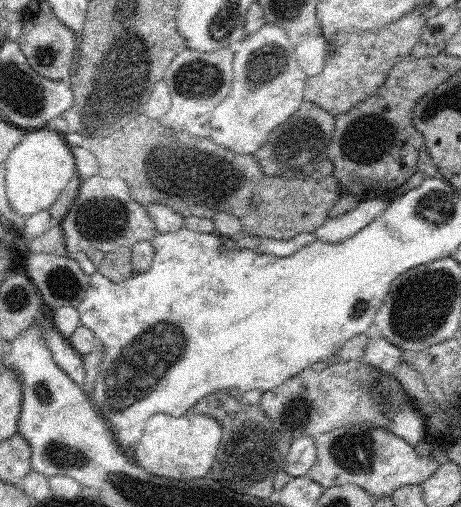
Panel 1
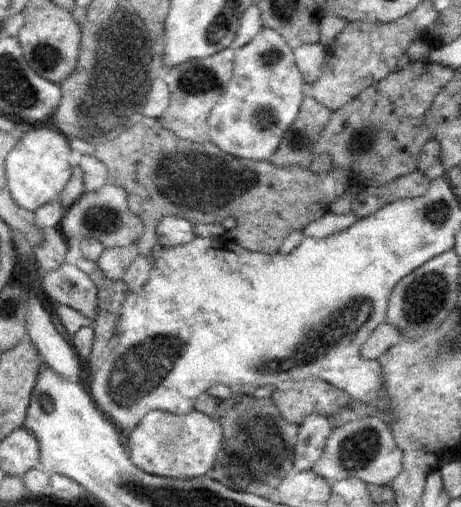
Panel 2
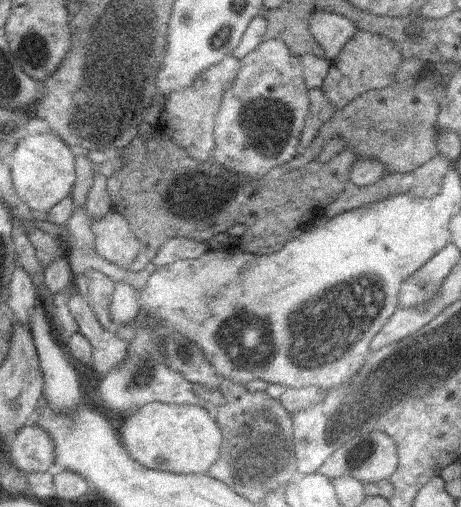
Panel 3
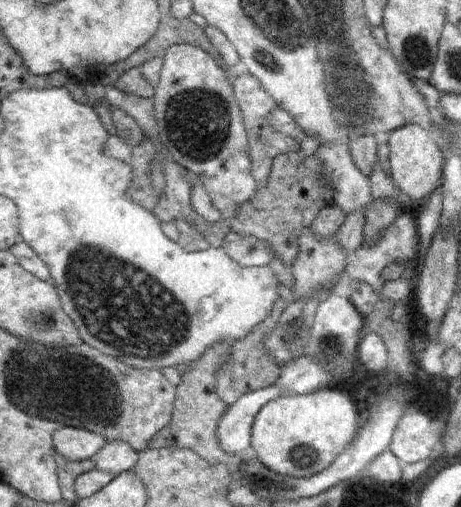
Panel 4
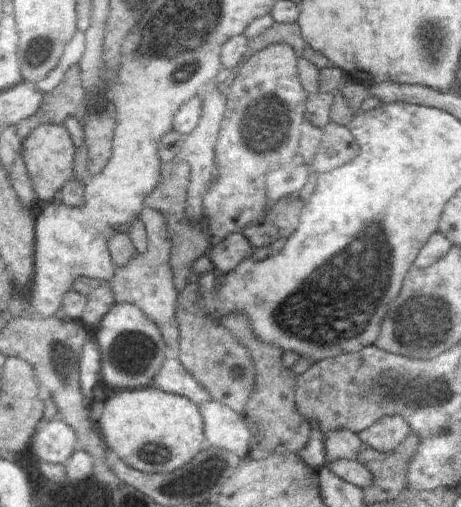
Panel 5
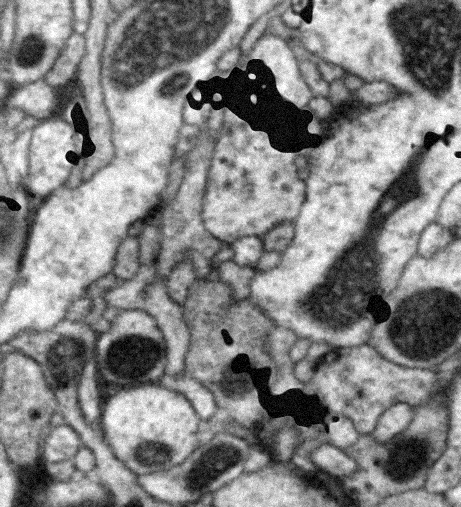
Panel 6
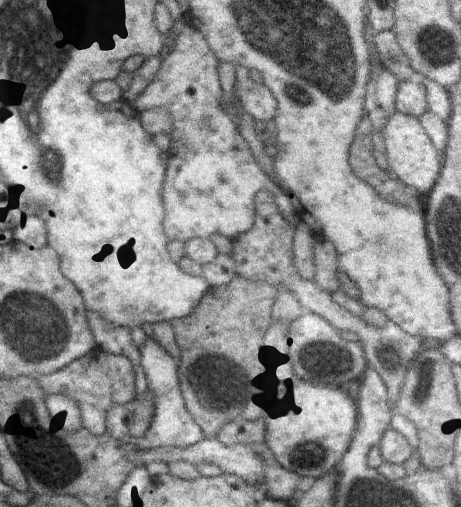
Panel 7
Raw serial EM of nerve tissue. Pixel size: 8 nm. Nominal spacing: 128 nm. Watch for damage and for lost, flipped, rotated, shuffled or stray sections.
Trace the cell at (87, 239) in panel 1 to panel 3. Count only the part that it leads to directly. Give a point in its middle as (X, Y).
(113, 239)

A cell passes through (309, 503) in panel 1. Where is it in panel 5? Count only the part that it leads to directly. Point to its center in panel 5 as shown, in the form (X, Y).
(339, 497)

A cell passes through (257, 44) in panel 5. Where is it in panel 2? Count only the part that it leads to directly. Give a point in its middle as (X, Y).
(288, 7)

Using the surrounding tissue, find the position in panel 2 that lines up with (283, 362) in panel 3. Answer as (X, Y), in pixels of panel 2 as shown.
(283, 360)

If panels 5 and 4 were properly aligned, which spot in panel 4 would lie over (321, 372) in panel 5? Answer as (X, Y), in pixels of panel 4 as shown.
(139, 372)

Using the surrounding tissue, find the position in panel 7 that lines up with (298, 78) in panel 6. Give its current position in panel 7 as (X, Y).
(162, 78)

